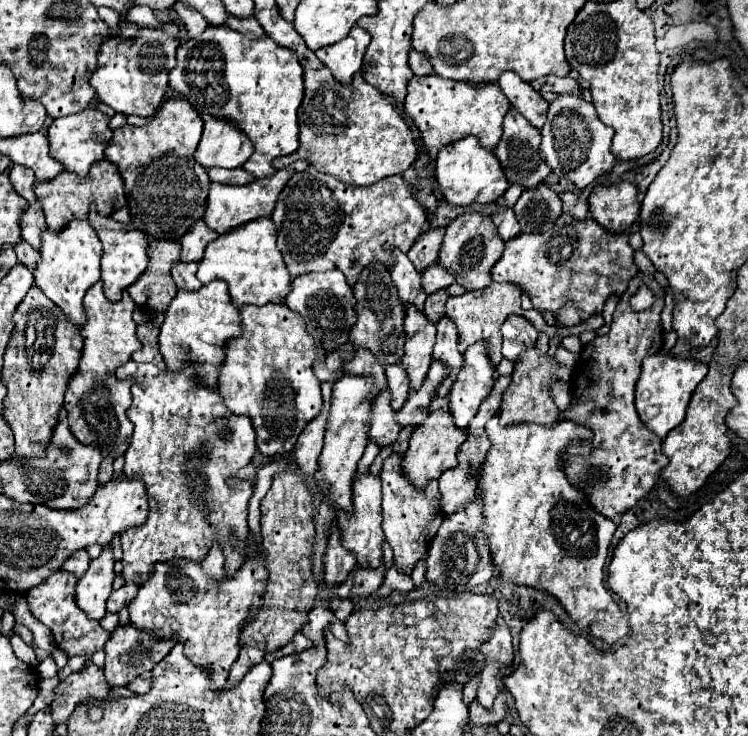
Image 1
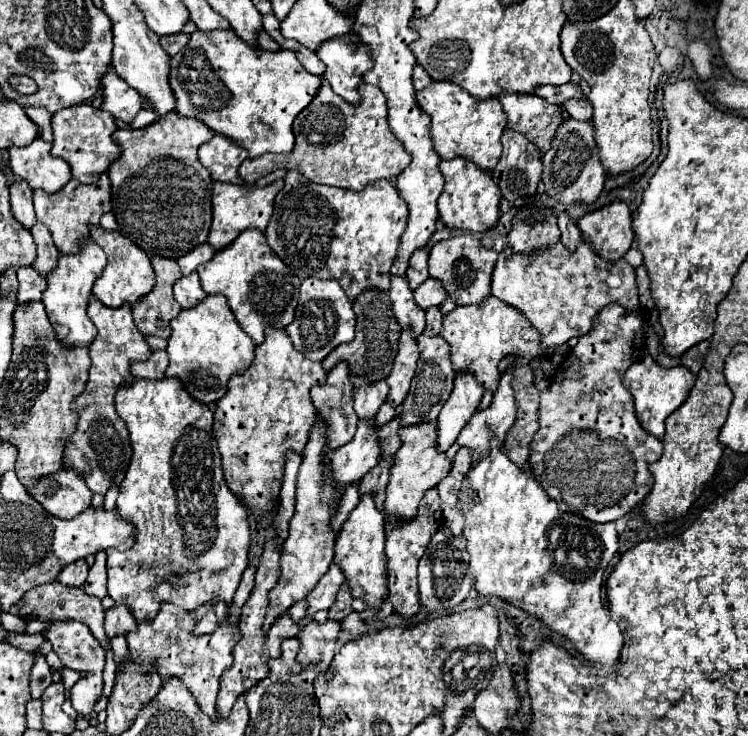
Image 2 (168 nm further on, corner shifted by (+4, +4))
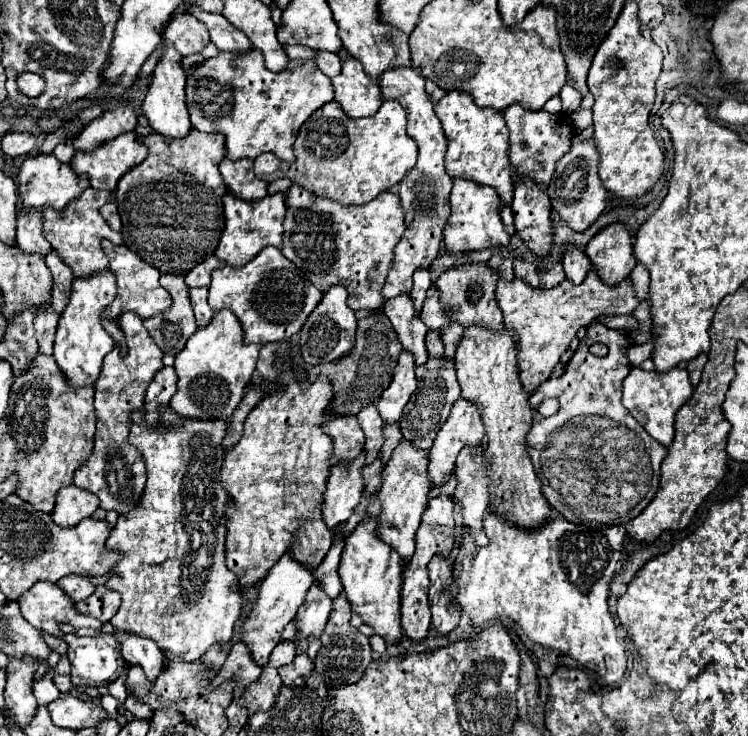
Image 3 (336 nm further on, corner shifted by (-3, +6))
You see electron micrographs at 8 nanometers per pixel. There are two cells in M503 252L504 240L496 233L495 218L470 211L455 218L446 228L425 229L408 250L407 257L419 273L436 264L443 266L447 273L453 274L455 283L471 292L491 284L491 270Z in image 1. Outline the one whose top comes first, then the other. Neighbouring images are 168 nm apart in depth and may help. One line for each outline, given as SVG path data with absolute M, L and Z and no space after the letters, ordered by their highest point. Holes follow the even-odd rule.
M470 211L448 223L444 230L437 264L453 274L455 283L466 292L486 289L492 281L491 270L504 252L504 240L496 233L495 218Z
M427 228L408 250L407 257L411 260L415 270L422 273L430 266L438 263L438 253L443 243L444 228Z

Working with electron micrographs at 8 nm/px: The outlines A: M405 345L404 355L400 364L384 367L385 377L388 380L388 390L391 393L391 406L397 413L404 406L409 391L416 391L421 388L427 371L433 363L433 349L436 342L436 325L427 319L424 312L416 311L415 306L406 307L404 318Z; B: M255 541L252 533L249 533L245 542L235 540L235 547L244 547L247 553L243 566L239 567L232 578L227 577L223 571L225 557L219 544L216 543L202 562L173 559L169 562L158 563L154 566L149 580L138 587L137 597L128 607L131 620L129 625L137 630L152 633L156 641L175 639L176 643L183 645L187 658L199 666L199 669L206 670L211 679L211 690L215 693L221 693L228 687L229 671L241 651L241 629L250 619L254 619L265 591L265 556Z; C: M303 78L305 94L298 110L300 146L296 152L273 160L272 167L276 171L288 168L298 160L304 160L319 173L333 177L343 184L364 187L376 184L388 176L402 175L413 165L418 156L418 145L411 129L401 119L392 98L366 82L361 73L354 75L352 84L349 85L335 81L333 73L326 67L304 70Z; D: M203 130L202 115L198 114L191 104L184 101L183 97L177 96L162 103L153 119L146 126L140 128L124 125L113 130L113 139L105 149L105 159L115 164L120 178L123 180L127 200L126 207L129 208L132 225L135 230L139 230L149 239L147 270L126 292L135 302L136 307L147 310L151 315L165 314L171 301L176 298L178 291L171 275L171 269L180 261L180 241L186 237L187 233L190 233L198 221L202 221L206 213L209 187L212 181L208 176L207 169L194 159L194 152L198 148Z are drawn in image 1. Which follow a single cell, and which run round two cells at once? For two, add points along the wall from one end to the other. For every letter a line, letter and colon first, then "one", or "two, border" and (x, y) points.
A: two, border (400, 362), (408, 378), (410, 390)
B: one
C: one
D: two, border (149, 240), (155, 238), (157, 240), (179, 242)

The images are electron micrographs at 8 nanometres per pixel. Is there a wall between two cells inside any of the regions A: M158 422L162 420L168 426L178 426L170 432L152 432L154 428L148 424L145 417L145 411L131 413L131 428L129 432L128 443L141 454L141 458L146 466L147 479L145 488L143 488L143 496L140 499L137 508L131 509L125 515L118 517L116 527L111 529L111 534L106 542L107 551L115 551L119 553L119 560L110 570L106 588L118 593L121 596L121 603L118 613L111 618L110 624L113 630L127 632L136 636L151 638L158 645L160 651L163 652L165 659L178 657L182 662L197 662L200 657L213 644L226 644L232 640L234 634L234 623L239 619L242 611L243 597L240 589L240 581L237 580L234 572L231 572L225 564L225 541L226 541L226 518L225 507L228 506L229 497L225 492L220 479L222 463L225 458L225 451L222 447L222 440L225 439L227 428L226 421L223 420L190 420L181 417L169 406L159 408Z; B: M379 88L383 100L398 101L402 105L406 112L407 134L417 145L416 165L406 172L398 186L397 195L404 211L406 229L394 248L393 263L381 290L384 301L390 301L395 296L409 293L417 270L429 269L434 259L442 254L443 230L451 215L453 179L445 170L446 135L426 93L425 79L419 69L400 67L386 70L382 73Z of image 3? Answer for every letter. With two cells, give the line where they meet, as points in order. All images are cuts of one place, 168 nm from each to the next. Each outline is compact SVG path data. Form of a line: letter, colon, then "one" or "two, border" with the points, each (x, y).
A: one
B: one

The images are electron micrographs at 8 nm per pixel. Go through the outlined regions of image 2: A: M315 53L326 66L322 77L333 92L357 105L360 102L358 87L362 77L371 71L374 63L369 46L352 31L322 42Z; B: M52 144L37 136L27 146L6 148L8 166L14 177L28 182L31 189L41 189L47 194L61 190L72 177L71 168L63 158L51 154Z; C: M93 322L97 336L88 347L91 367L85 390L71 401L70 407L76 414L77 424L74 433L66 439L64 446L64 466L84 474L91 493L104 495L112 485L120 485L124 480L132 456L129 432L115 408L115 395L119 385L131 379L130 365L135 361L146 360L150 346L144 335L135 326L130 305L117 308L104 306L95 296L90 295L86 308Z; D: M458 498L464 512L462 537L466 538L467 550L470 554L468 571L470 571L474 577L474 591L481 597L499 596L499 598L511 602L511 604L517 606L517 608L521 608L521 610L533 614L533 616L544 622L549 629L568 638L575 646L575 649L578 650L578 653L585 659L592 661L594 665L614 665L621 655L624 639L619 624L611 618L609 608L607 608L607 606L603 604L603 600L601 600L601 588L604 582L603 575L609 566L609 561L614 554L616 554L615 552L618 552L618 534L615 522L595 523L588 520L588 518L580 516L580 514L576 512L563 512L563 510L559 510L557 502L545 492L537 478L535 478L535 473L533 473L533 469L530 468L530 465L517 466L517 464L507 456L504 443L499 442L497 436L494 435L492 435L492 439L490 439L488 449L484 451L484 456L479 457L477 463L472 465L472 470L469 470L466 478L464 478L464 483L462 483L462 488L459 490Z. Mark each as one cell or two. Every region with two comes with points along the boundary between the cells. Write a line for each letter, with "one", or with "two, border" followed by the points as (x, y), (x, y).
A: one
B: one
C: one
D: one

